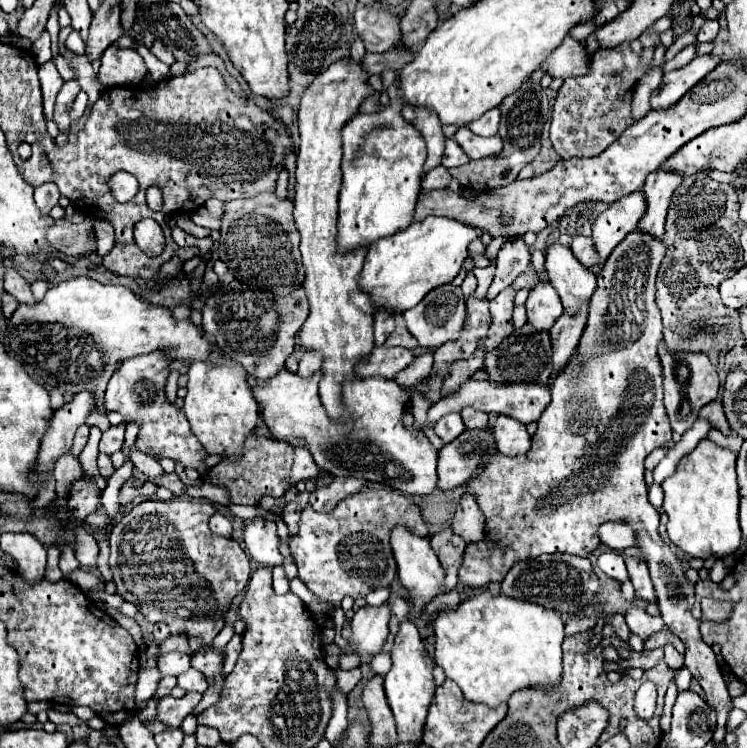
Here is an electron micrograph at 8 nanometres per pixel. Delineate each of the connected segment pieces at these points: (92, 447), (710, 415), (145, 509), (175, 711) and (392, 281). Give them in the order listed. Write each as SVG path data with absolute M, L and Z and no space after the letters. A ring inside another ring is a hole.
M91 427L91 437L89 437L85 449L81 451L81 455L79 455L81 459L79 459L79 461L81 461L83 471L85 471L87 475L93 475L99 491L103 493L103 489L107 487L107 481L99 475L99 469L97 469L97 455L99 455L97 445L99 445L99 439L101 439L101 431L99 431L97 427Z
M715 399L711 405L705 405L699 415L705 417L707 421L711 421L711 425L715 429L719 429L723 435L731 435L731 427L729 427L729 423L725 419L725 413L723 413L723 407L721 407L719 399Z
M173 499L173 501L143 501L113 525L109 535L111 557L109 565L119 595L131 601L151 623L165 621L171 633L185 631L189 637L201 637L207 645L225 625L225 611L237 593L249 581L249 559L235 539L217 537L207 527L207 521L217 509L206 500Z
M187 693L183 699L175 699L171 695L157 699L157 711L159 711L159 721L165 723L169 729L181 727L181 721L197 707L201 701L199 693Z
M427 217L421 223L411 223L405 231L369 245L371 249L359 275L359 289L371 297L375 311L389 309L389 313L401 315L419 303L429 291L443 283L451 283L457 277L471 239L477 239L479 235L479 229L447 217Z

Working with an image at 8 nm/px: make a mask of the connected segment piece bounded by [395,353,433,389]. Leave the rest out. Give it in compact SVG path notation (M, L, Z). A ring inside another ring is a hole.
M423 353L423 355L417 355L413 363L407 365L401 373L397 373L395 381L401 387L413 389L421 379L425 379L431 373L431 369L433 369L433 353Z

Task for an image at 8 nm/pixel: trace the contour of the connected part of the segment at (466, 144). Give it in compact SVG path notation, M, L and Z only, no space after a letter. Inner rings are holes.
M459 127L455 137L453 137L459 147L469 155L469 159L483 159L489 155L499 153L499 149L503 147L503 143L499 141L499 135L493 137L479 137L475 133L469 131L469 127Z

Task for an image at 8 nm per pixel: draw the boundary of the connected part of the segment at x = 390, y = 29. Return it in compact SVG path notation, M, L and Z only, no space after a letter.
M361 7L355 11L355 29L371 53L385 53L401 43L399 17L381 7Z

